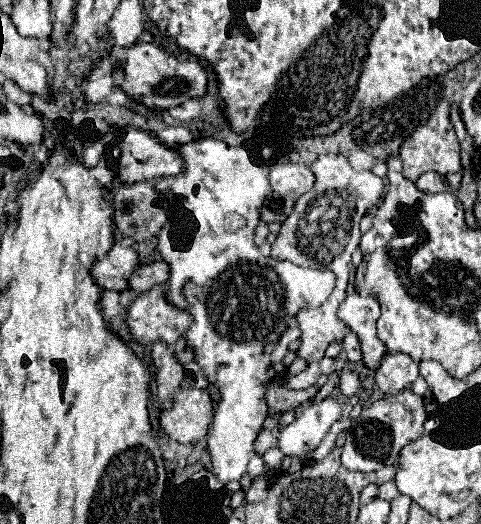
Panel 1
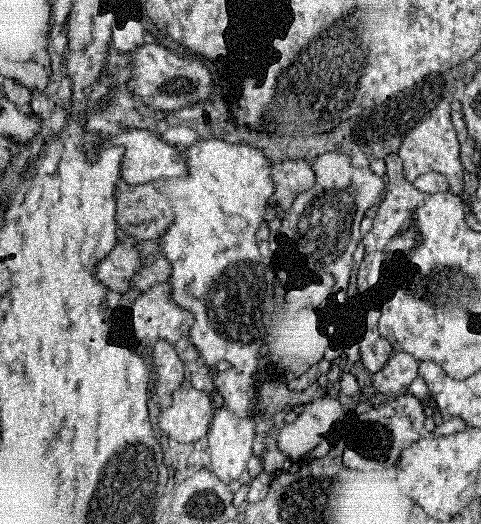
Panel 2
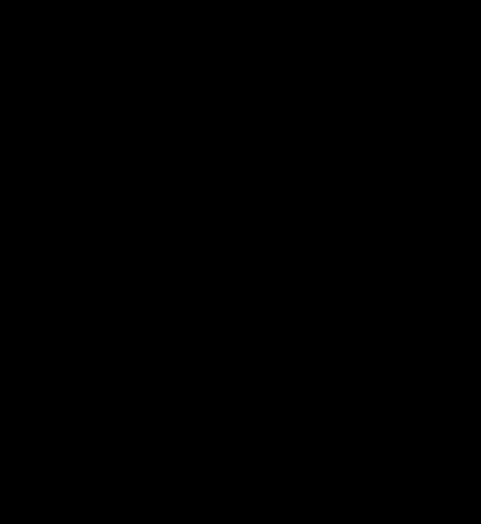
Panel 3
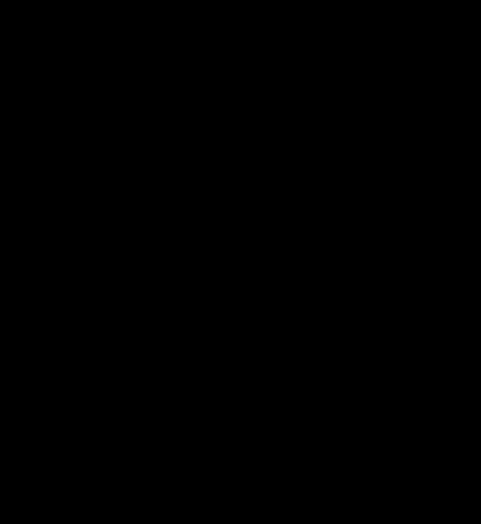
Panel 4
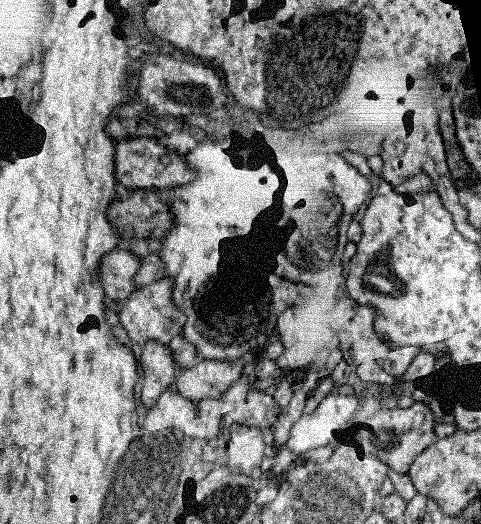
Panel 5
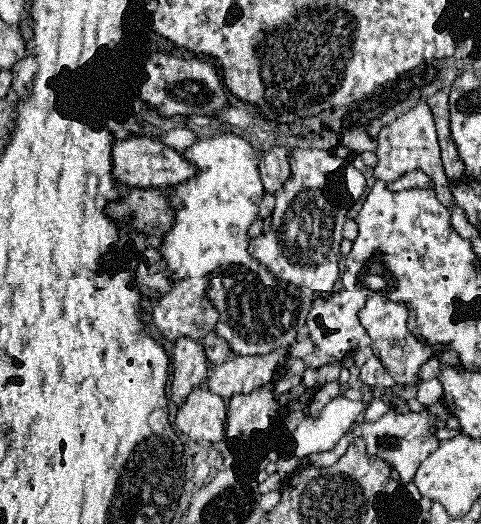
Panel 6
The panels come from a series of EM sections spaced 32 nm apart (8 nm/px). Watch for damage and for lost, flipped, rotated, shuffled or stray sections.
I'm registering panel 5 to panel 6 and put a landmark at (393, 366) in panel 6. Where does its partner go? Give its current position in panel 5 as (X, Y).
(388, 363)

